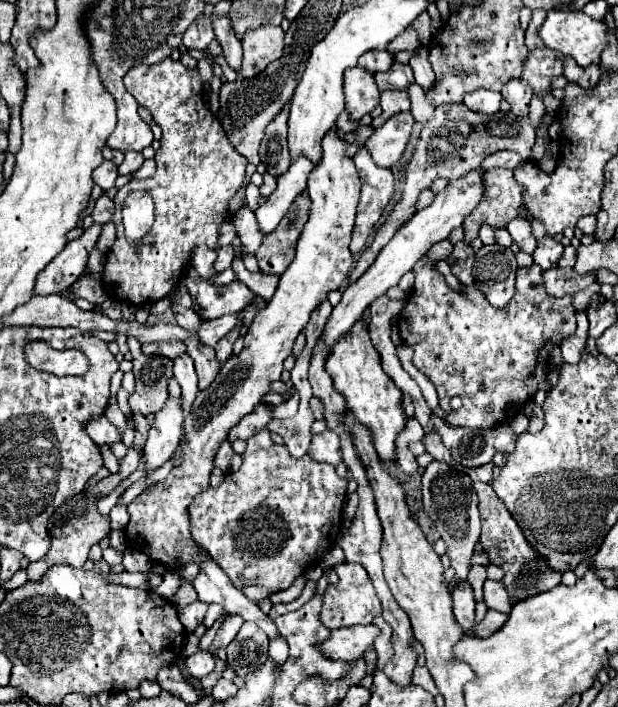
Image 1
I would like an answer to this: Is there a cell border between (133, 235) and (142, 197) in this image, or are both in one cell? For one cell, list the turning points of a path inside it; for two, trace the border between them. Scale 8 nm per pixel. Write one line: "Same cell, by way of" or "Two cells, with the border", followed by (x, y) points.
Same cell, by way of (138, 216)

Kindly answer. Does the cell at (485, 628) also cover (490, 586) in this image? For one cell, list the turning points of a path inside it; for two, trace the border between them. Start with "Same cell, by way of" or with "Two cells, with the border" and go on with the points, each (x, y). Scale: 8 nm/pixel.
Two cells, with the border (488, 609), (498, 610), (499, 612), (508, 615)

